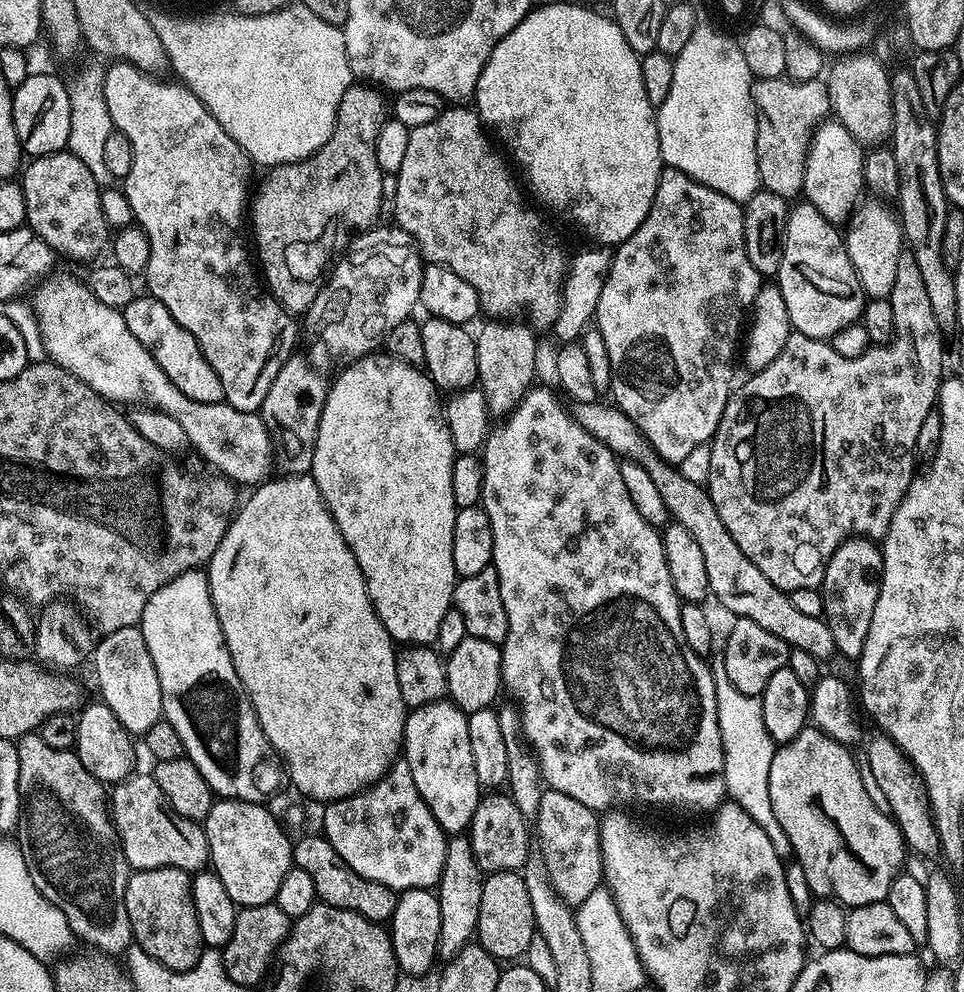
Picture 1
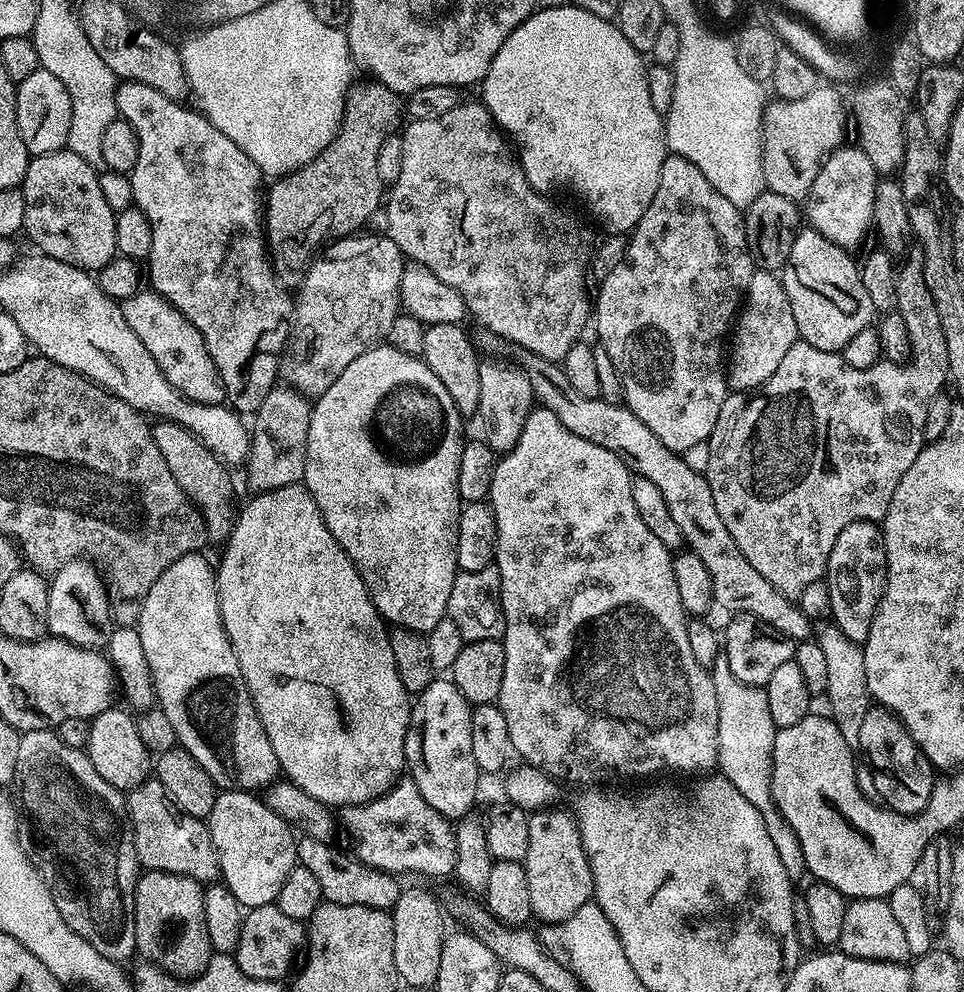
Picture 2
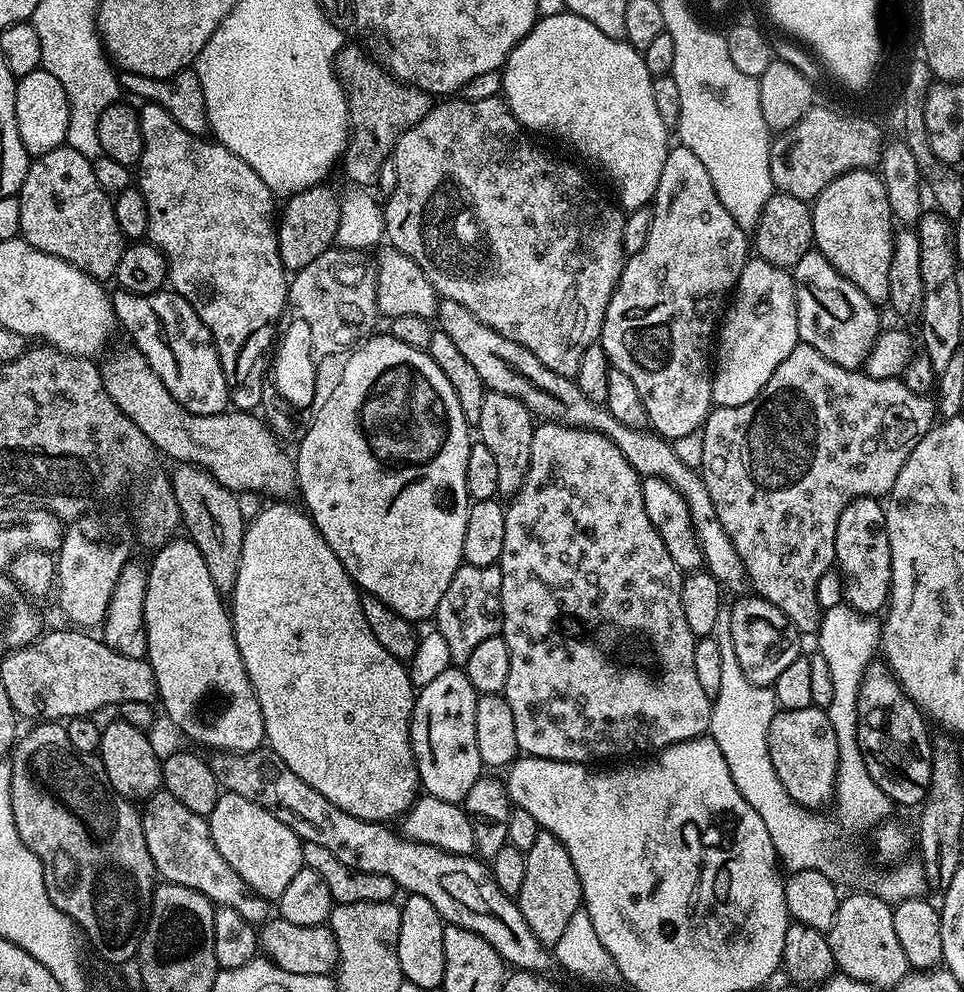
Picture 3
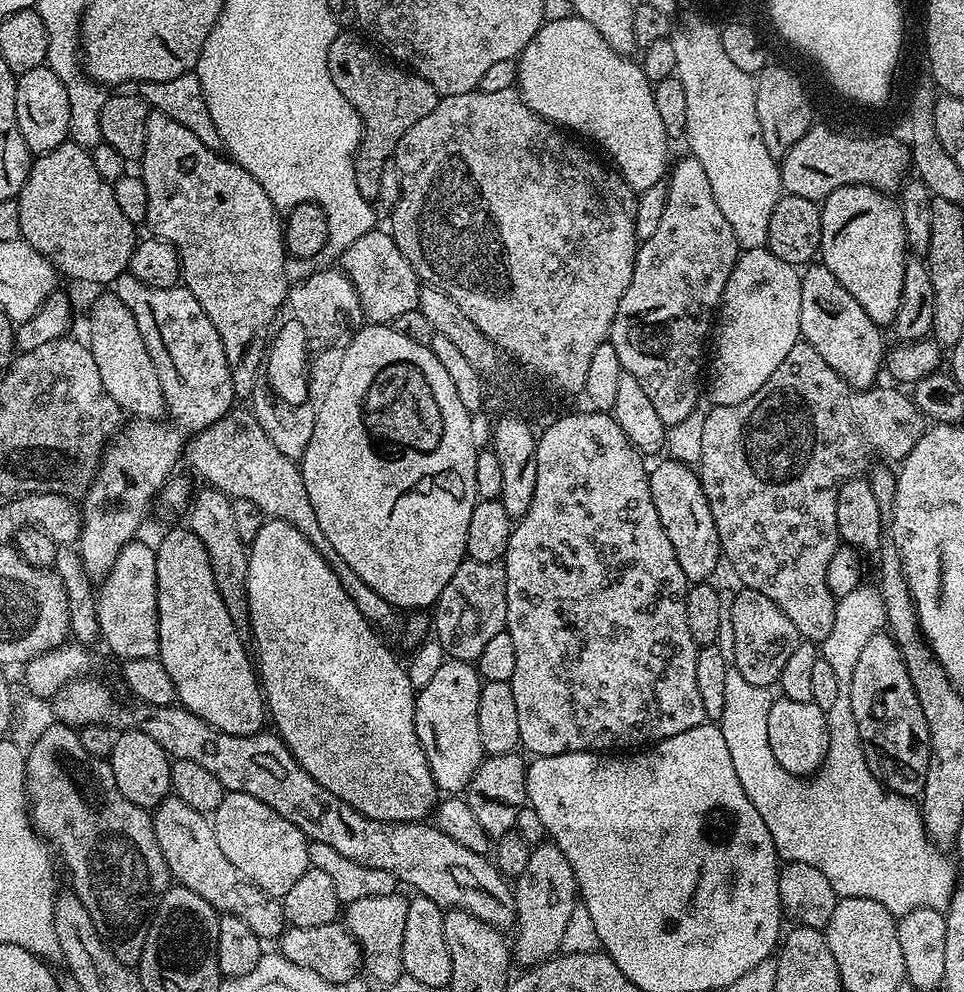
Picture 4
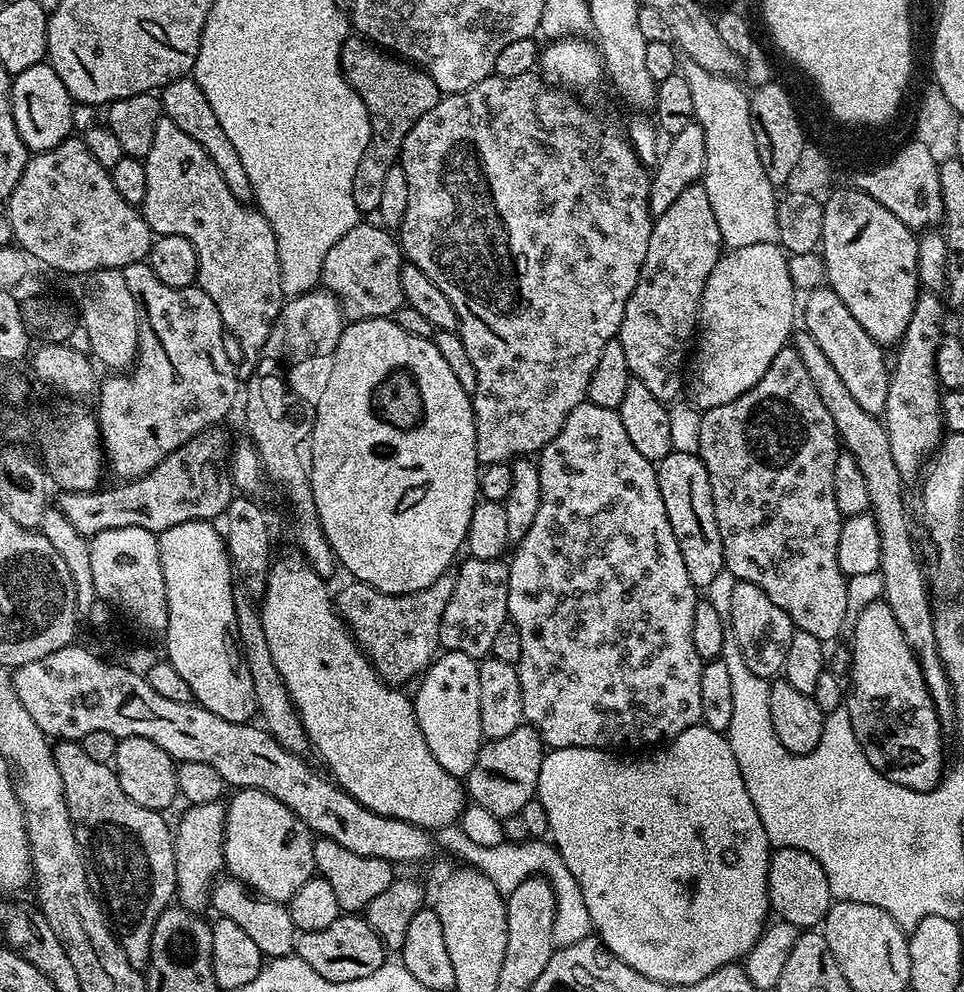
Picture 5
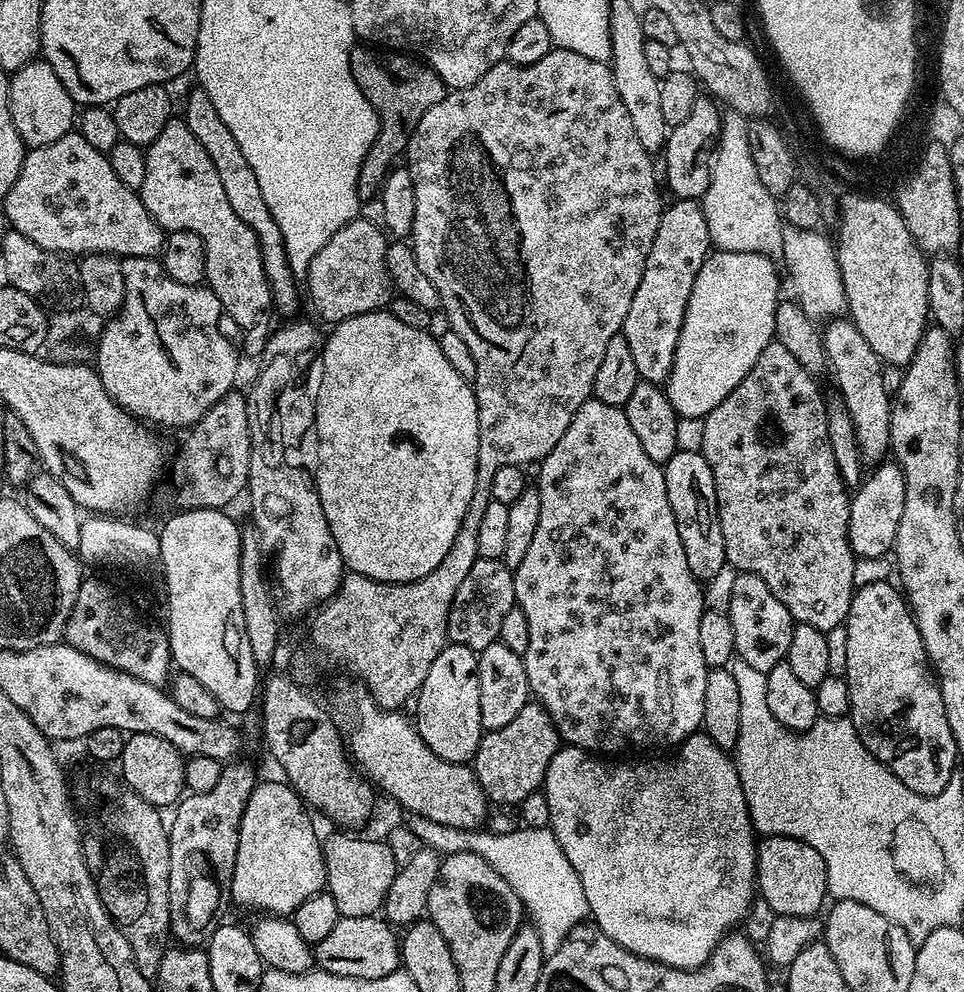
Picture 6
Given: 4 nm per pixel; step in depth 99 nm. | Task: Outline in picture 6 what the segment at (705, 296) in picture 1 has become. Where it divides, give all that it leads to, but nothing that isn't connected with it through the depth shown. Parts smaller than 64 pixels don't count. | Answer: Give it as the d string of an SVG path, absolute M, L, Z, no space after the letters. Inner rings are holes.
M676 200L665 207L658 222L658 234L654 234L654 242L650 246L650 254L646 254L642 282L638 282L638 290L634 290L634 302L630 302L622 329L626 342L630 342L630 354L638 366L641 380L658 385L667 381L686 306L690 302L690 290L694 288L698 270L702 270L704 261L710 255L711 244L704 209L697 201Z

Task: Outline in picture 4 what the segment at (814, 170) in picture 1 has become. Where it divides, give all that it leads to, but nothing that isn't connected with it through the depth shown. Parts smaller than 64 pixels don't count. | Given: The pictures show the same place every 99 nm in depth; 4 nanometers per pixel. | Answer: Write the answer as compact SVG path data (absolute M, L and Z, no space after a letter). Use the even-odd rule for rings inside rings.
M847 184L820 204L822 234L819 259L858 298L858 306L881 326L891 325L898 314L900 287L908 239L899 203L889 193L865 184Z

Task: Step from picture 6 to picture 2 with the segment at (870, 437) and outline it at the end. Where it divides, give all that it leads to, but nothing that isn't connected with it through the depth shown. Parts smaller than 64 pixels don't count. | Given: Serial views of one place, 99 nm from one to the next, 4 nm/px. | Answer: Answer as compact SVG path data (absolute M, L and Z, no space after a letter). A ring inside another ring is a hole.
M810 226L801 227L794 238L794 246L790 246L790 258L784 263L782 279L786 294L790 298L790 310L794 310L796 335L803 343L818 350L840 352L846 342L850 342L850 338L858 334L858 330L873 323L874 309L870 294L866 294L866 286L860 277L860 264L852 261L852 256L853 253L849 249L830 242L830 238L818 234Z

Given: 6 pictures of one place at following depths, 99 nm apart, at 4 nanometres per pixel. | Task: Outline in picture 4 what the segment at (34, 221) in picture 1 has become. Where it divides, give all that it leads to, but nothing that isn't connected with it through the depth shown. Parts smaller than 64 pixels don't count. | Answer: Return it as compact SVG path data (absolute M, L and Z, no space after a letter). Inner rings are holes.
M65 142L54 150L39 153L31 161L26 182L20 187L20 195L15 199L22 221L21 237L34 246L38 254L45 256L61 277L69 276L84 284L108 286L128 271L130 254L138 243L138 228L130 222L130 218L126 218L126 214L122 214L118 201L114 199L111 183L98 174L89 149Z

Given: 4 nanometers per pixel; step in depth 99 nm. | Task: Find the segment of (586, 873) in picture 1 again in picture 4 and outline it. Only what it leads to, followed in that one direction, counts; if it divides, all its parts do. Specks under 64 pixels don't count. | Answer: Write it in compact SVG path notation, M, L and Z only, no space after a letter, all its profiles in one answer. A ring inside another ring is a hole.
M551 842L535 845L530 854L530 862L526 862L526 870L522 870L520 876L514 880L514 895L516 898L516 944L514 940L514 960L521 965L521 969L535 968L538 964L545 964L547 960L560 952L562 946L562 934L566 925L570 923L570 914L578 907L578 889L574 870L570 862L566 862L566 854L558 850L558 846Z

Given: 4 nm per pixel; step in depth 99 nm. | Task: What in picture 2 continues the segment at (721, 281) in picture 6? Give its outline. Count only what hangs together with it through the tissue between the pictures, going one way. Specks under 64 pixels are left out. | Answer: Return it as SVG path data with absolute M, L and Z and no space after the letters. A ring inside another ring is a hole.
M753 271L750 286L744 293L742 307L730 332L732 357L726 360L726 383L729 389L744 394L761 388L782 363L790 346L798 343L794 310L790 310L790 298L784 289L784 281L777 273Z

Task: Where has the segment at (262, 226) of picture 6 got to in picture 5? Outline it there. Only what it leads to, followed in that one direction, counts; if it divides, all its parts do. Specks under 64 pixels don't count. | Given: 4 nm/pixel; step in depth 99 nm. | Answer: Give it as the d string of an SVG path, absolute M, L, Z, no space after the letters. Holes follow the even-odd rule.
M186 75L180 80L164 85L159 89L158 95L163 115L170 122L174 122L174 126L178 126L178 130L186 130L186 134L190 134L194 138L194 142L198 142L198 146L202 146L202 150L206 150L206 154L210 154L210 162L214 162L214 166L218 166L218 170L222 174L226 186L230 186L230 192L234 194L234 198L245 202L251 201L250 177L247 176L246 169L242 166L242 158L238 158L238 150L234 150L230 138L226 138L226 134L222 131L222 126L214 114L210 102L206 102L206 94L202 94L202 86L198 86L198 82L191 75Z

